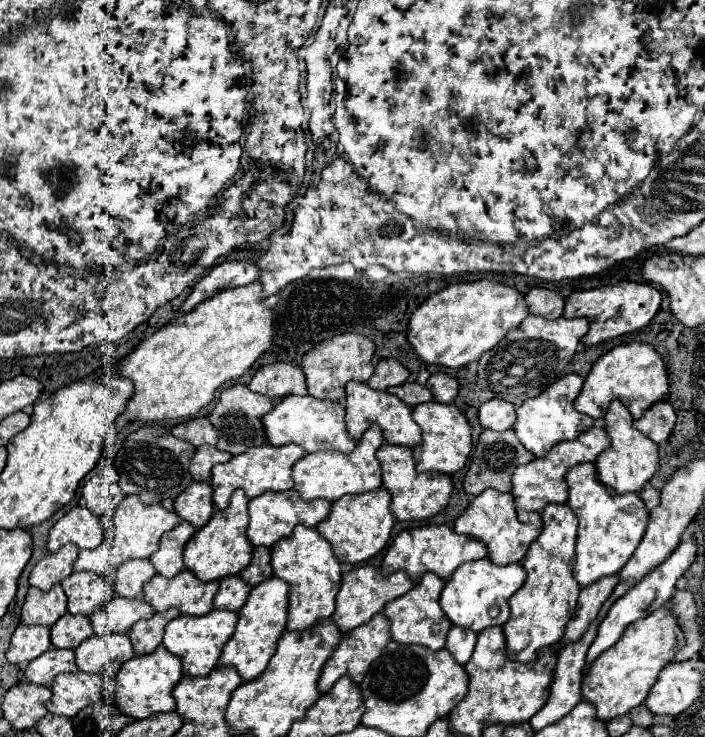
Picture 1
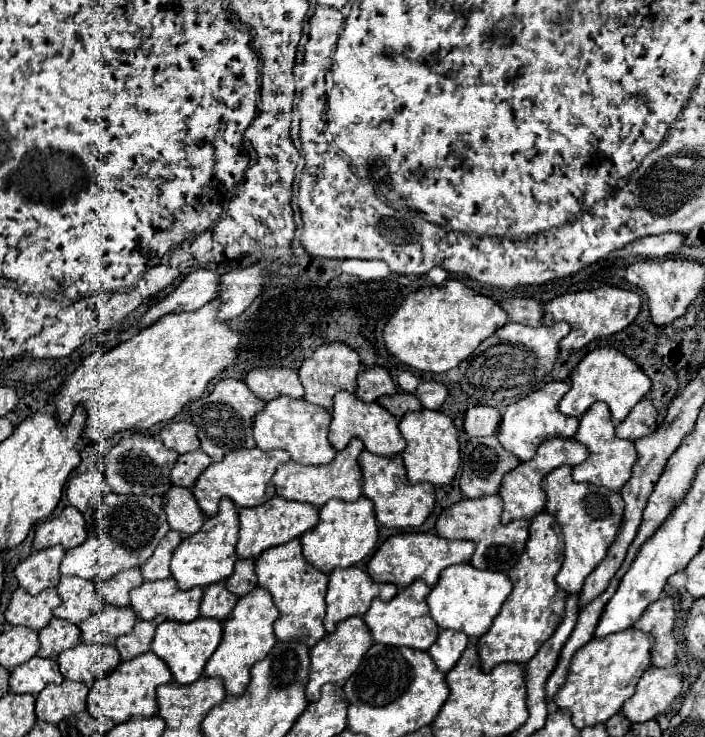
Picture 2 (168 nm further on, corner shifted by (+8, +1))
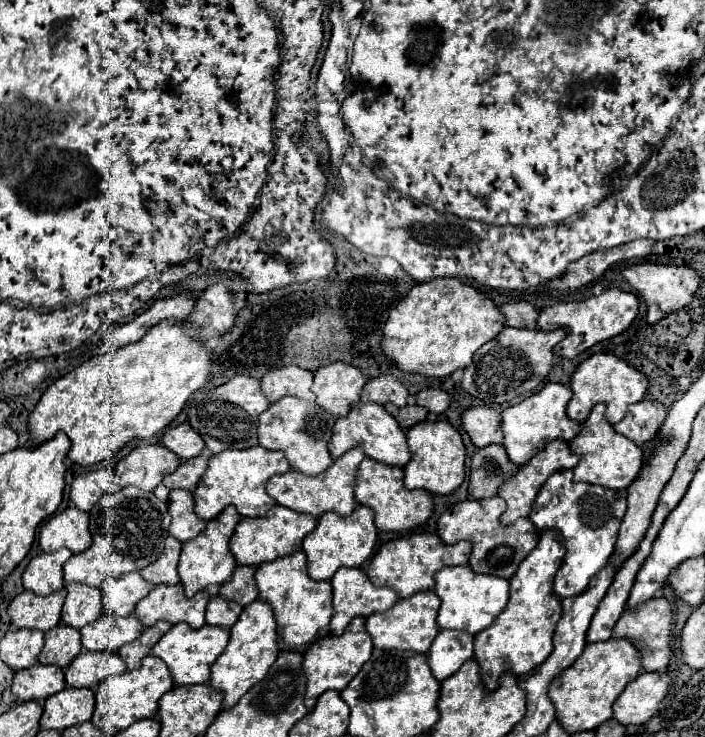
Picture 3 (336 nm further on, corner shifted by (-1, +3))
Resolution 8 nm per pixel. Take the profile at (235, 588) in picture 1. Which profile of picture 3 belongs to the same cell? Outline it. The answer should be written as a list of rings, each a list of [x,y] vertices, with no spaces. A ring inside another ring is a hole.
[[[215,595],[215,597],[209,599],[205,621],[209,625],[217,625],[217,627],[229,629],[237,621],[239,613],[241,613],[241,605],[237,605],[235,601],[225,601],[223,597]]]

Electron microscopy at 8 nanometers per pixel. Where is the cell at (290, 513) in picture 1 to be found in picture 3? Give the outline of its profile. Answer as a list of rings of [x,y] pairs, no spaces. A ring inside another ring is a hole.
[[[275,505],[269,509],[265,517],[243,517],[235,529],[235,535],[231,537],[231,551],[239,565],[251,565],[257,567],[265,561],[273,561],[283,555],[291,555],[295,549],[301,549],[303,537],[317,525],[315,517],[309,517],[309,513],[297,513],[291,509],[285,509],[283,505]]]

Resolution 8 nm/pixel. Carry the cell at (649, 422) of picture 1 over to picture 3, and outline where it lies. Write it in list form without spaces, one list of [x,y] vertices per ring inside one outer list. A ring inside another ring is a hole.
[[[645,399],[631,405],[629,413],[613,427],[617,433],[625,435],[627,439],[635,441],[637,445],[643,445],[657,435],[665,417],[667,417],[667,411],[661,403],[653,403]]]

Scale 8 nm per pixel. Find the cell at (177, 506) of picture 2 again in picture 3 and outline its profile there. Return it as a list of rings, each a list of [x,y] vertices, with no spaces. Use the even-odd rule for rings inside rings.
[[[175,489],[169,495],[169,513],[171,513],[171,527],[169,533],[179,541],[189,541],[203,533],[205,521],[195,513],[193,493],[185,489]]]

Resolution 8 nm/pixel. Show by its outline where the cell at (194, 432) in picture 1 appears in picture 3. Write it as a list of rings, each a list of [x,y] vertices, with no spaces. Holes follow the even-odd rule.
[[[181,423],[177,427],[167,429],[161,443],[165,447],[169,447],[173,453],[177,453],[181,459],[197,457],[205,449],[205,443],[203,443],[201,435],[197,435],[195,429],[189,423]]]

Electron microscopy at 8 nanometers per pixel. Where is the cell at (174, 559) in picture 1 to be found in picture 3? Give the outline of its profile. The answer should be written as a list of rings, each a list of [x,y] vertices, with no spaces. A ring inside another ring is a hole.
[[[167,537],[163,555],[153,565],[147,565],[145,569],[141,569],[141,575],[149,583],[153,583],[153,585],[161,585],[161,583],[175,585],[175,583],[179,583],[177,563],[179,563],[181,549],[183,549],[183,543],[181,541],[177,541],[175,537]]]

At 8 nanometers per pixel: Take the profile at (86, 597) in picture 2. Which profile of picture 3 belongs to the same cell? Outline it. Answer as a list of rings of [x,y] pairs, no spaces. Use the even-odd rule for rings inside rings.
[[[67,583],[67,599],[63,605],[61,621],[75,629],[93,623],[105,605],[101,605],[101,591],[81,583]]]

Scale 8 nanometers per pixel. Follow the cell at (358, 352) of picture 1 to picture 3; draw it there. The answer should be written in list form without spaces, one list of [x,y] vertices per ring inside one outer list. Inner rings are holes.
[[[335,361],[315,371],[313,393],[317,395],[317,405],[333,417],[343,417],[349,413],[349,407],[359,401],[365,383],[367,379],[359,367]]]

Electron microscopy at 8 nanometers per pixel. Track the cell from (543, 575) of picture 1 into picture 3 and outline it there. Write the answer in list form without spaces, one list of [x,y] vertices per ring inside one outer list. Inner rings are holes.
[[[555,529],[543,531],[539,535],[537,547],[519,565],[517,573],[509,581],[511,591],[507,607],[501,611],[501,615],[489,629],[475,635],[475,661],[481,665],[485,689],[495,689],[503,671],[523,675],[541,665],[553,651],[555,627],[563,613],[561,599],[553,591],[553,579],[561,567],[563,557],[565,547],[561,541],[561,533],[555,533]]]

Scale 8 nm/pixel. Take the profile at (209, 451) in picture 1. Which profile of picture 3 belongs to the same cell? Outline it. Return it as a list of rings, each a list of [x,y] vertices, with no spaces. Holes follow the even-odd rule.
[[[199,455],[199,457],[187,459],[187,461],[183,461],[177,467],[177,471],[173,471],[171,475],[167,475],[163,479],[163,483],[169,489],[189,489],[189,491],[193,491],[199,485],[199,481],[201,481],[207,465],[209,465],[209,457],[207,455]]]

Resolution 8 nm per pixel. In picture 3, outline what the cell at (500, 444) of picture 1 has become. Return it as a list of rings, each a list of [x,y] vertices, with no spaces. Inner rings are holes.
[[[493,443],[475,451],[469,473],[469,495],[473,499],[485,499],[497,495],[497,489],[517,473],[519,465],[509,461],[505,447]]]

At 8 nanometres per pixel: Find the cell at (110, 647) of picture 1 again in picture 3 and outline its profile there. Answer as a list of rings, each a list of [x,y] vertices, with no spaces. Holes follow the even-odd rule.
[[[81,651],[75,661],[65,669],[65,681],[71,687],[89,687],[95,689],[103,679],[119,675],[127,669],[125,661],[119,659],[119,653],[111,651]]]

